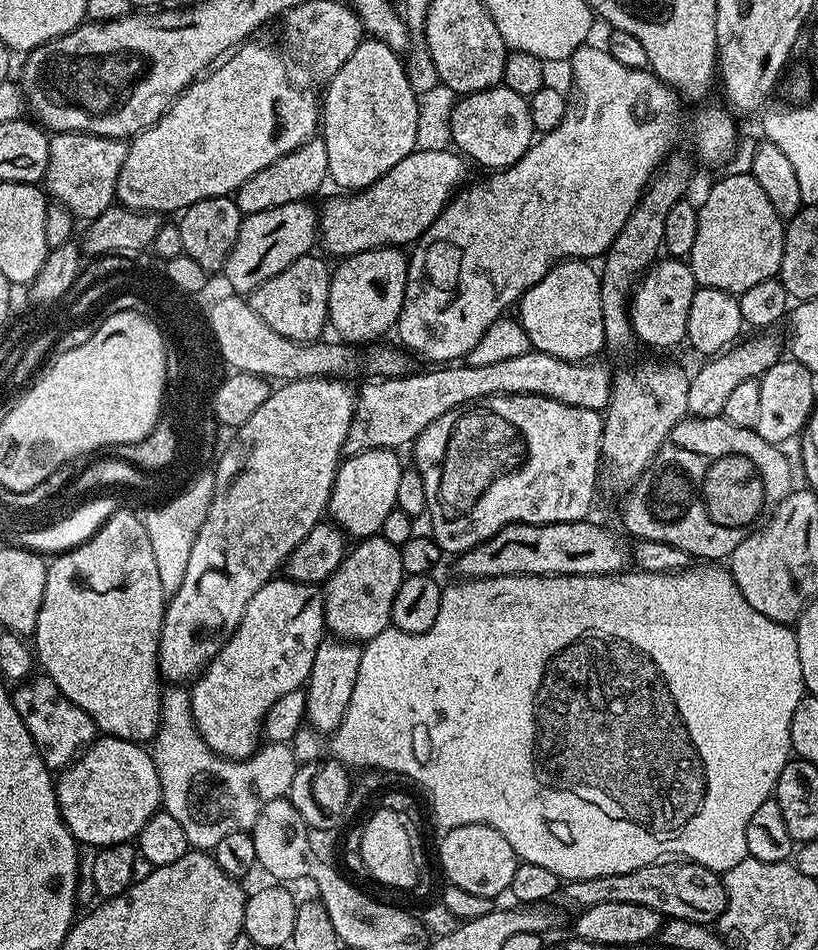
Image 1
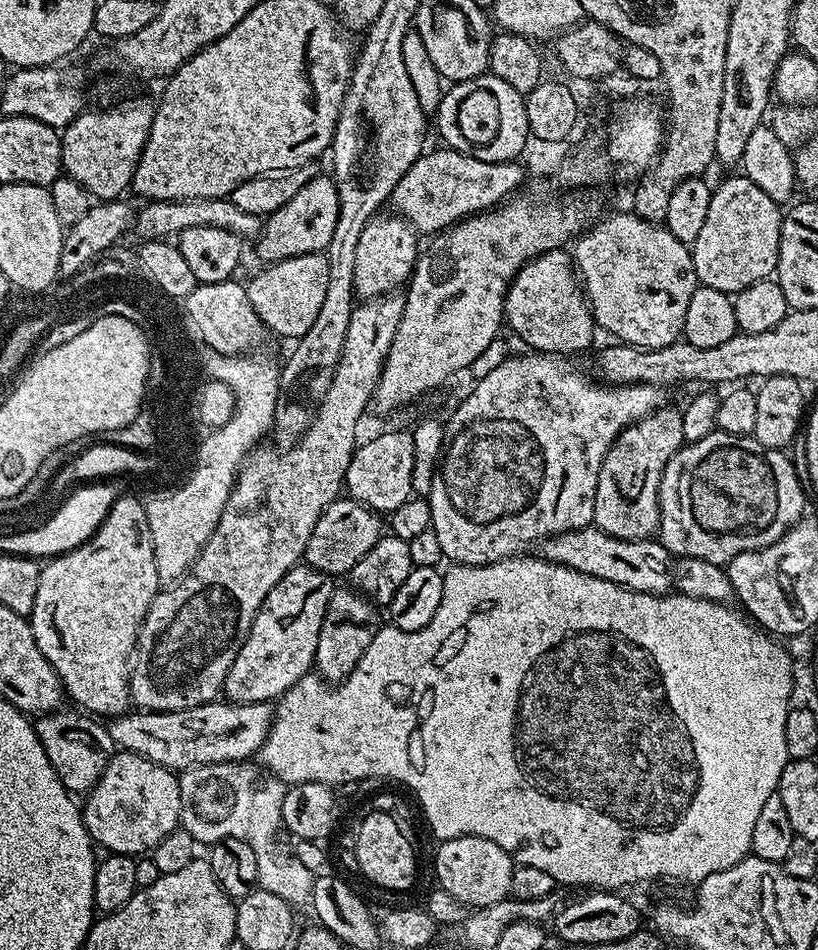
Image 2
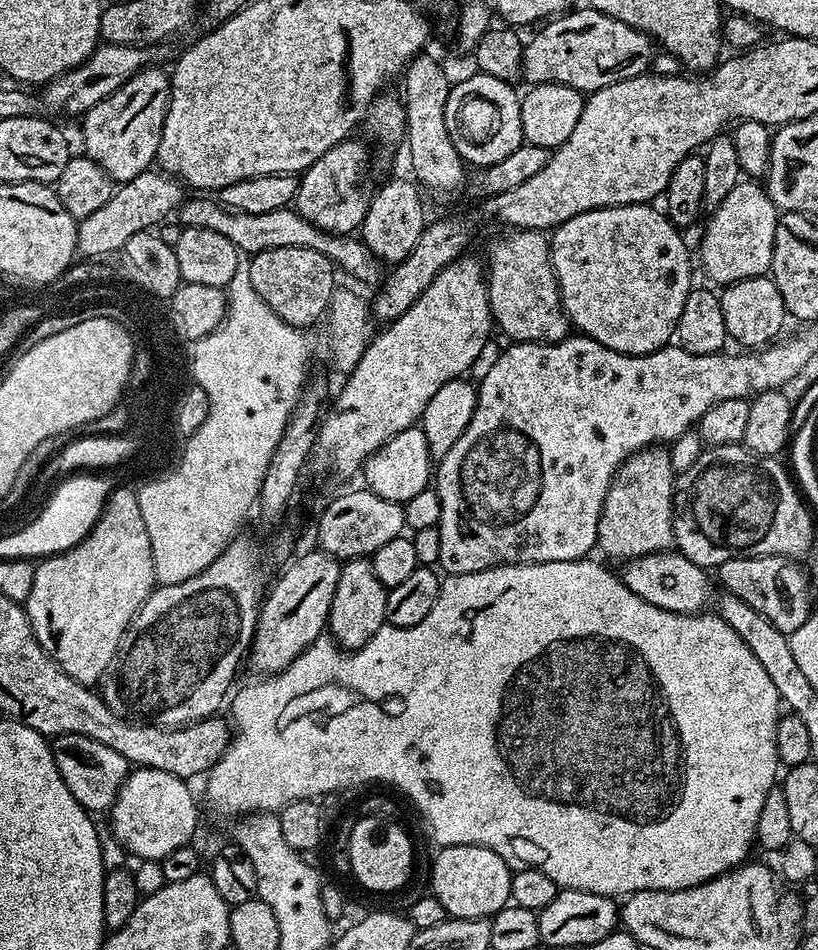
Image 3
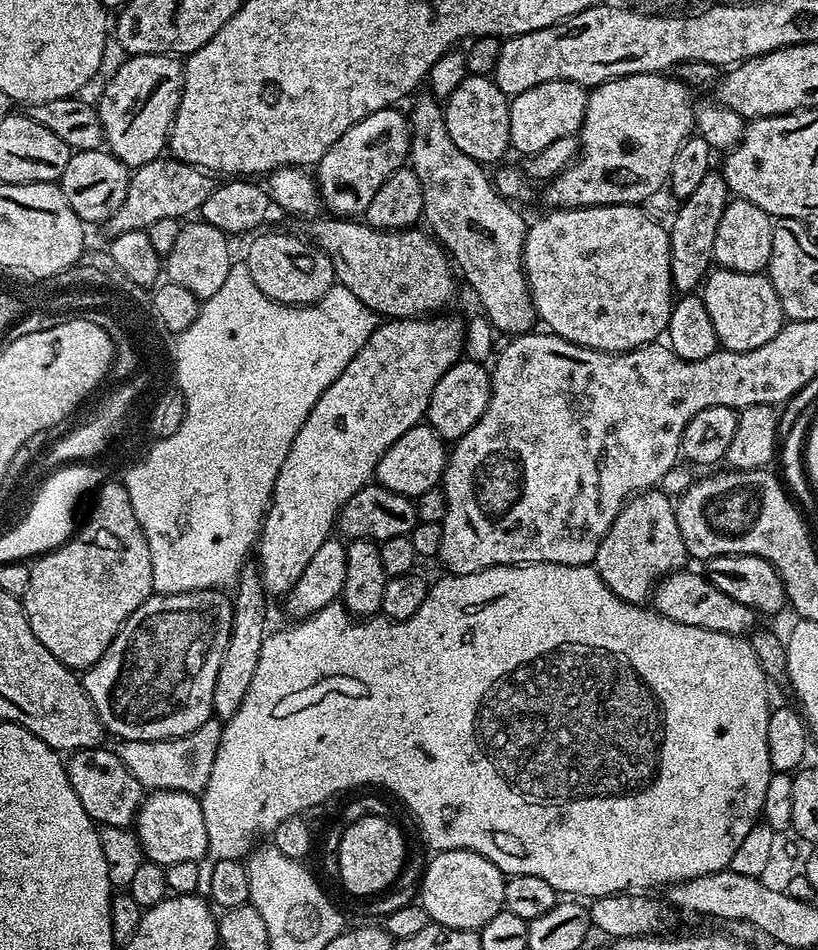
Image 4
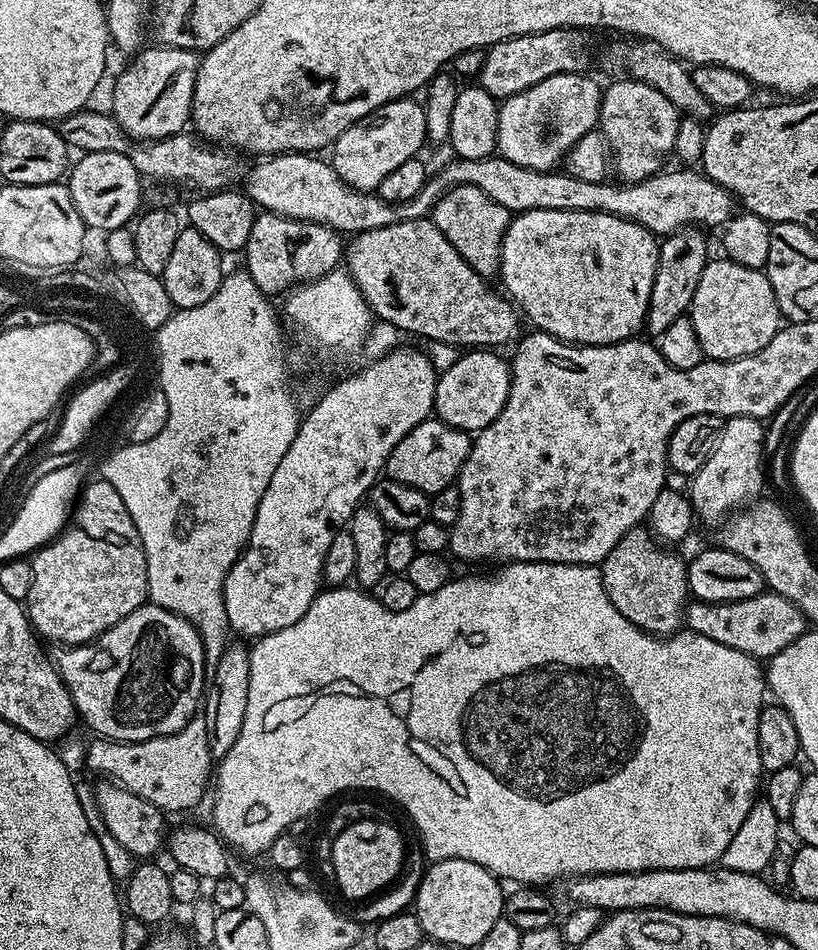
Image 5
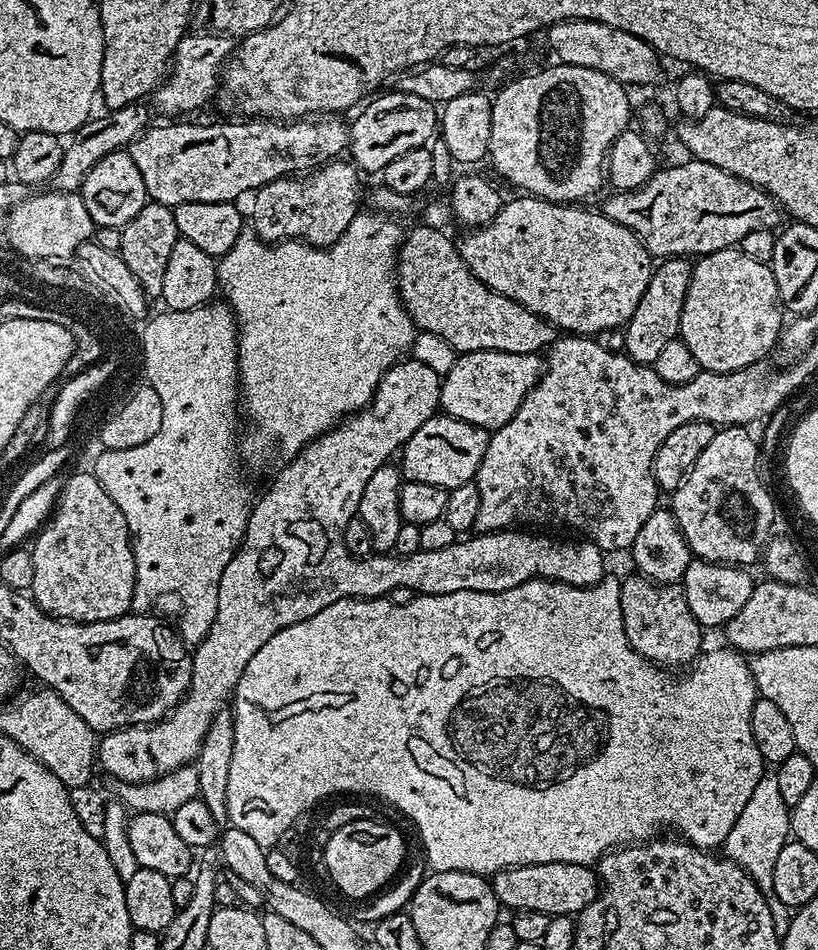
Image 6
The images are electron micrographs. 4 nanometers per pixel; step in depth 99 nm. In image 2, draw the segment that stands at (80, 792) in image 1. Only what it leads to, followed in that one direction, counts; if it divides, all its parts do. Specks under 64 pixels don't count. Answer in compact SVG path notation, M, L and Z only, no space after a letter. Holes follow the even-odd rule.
M120 750L110 757L108 769L87 792L85 800L88 801L82 804L82 815L86 830L92 835L93 841L102 843L111 853L117 852L133 858L151 853L152 848L162 842L162 838L166 838L166 834L180 827L180 782L177 773L133 752Z

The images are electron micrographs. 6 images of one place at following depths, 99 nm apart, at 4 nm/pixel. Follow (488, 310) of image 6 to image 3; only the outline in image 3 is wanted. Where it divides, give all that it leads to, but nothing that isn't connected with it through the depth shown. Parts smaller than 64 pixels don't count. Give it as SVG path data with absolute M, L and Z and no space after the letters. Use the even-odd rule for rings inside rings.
M192 194L184 200L178 209L178 220L183 227L214 230L222 234L222 238L230 238L230 242L234 242L234 246L242 254L255 254L279 248L318 250L318 254L332 261L341 273L342 271L349 272L354 279L361 280L364 284L372 284L371 286L381 283L381 261L377 260L376 255L365 246L363 240L355 235L336 236L332 232L323 232L318 226L306 222L306 218L302 218L292 206L278 210L266 210L266 214L246 214L234 212L225 204L221 204L219 199L212 197L211 200L208 196L211 195Z

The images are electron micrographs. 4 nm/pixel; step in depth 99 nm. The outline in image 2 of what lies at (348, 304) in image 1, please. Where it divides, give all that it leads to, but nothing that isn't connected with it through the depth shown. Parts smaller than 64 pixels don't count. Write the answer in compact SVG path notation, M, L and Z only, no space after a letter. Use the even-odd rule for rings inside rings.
M395 214L377 215L368 221L362 238L358 238L358 250L354 250L354 276L352 286L355 295L360 298L371 298L392 294L399 286L407 285L416 269L418 233L408 221Z

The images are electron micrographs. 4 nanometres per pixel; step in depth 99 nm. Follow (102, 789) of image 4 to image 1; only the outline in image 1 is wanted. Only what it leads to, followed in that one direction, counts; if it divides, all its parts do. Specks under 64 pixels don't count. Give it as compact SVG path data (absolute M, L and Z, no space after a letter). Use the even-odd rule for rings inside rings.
M36 674L17 683L11 697L14 710L18 710L18 718L26 722L26 730L30 730L30 738L34 738L34 746L38 746L38 754L49 770L67 768L81 750L97 739L98 729L90 714L74 706L74 702L70 702L70 698L58 690L47 674Z

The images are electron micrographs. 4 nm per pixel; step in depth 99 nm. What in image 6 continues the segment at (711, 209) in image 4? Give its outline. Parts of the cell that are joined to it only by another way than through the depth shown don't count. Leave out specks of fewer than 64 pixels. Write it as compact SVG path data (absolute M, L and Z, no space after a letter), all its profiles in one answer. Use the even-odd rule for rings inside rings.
M673 256L661 259L653 267L652 277L646 286L646 294L642 294L642 302L638 302L638 310L634 310L634 314L622 329L623 351L634 362L649 366L655 365L659 352L671 340L679 337L682 306L686 302L686 290L690 290L692 265L691 259Z

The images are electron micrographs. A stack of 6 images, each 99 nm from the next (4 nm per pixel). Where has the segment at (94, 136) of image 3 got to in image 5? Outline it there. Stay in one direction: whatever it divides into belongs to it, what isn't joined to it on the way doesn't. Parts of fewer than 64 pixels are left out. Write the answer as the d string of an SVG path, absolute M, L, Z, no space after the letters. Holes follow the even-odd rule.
M165 44L155 47L145 47L129 59L132 61L121 70L120 77L112 88L110 115L132 142L181 135L192 119L194 82L200 56L185 48L171 48Z

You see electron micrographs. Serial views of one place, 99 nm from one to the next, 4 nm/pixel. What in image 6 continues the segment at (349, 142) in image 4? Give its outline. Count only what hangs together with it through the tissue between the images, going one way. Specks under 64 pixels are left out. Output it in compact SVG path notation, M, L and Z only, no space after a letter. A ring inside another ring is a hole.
M399 90L379 96L369 99L355 113L356 121L353 119L350 124L350 160L364 174L383 173L384 168L390 166L394 158L406 154L406 150L425 147L438 128L437 105L426 102L426 98Z

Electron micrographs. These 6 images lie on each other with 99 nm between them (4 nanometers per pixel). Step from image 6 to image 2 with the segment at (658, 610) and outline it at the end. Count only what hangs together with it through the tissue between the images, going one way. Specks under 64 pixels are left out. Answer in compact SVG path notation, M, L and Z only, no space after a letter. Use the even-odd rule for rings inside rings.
M679 407L656 409L636 420L618 434L598 470L598 490L594 490L592 524L606 534L623 540L647 540L660 527L658 490L666 462L686 443L682 434Z

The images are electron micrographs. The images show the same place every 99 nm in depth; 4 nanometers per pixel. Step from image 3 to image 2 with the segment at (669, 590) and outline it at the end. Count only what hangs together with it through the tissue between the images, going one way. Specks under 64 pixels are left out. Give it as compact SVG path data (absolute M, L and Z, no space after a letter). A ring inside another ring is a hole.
M589 526L573 532L560 532L543 541L543 559L561 564L587 576L614 582L635 592L664 594L673 587L674 572L670 567L670 554L660 545L659 539L623 540L606 534L601 528Z

